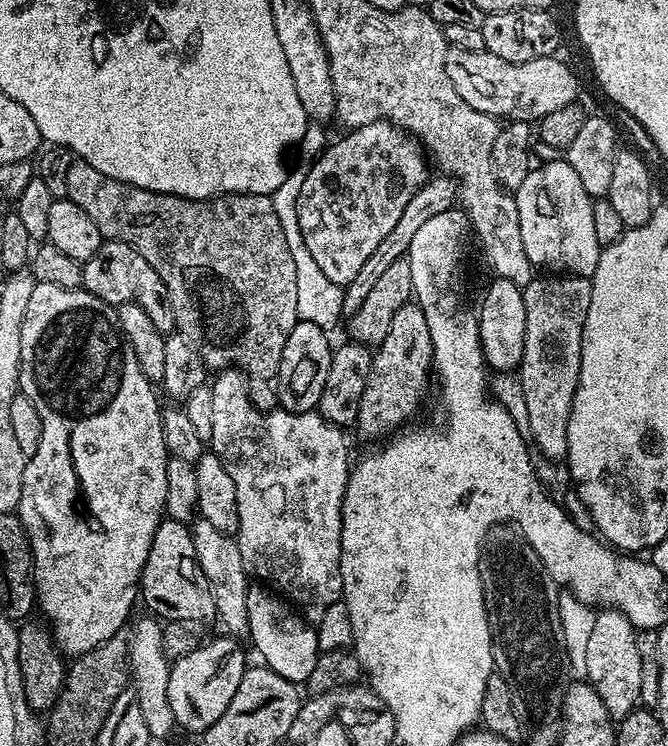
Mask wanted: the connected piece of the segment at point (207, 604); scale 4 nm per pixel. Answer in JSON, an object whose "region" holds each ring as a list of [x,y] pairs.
{"region":[[[183,520],[160,521],[150,544],[150,554],[140,575],[139,595],[153,617],[161,621],[180,620],[192,626],[199,626],[203,620],[217,619],[214,598],[210,594],[210,582],[202,574],[202,566],[196,561],[191,527]]]}

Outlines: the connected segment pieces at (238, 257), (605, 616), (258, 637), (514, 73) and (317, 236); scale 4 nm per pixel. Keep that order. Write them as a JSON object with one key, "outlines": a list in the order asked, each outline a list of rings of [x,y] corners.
{"outlines":[[[[79,158],[73,159],[66,170],[66,190],[68,191],[67,199],[73,200],[78,206],[82,206],[82,210],[86,210],[86,214],[90,214],[90,218],[94,218],[94,226],[98,226],[104,240],[117,240],[134,246],[138,250],[138,254],[142,254],[142,258],[146,258],[146,262],[150,262],[150,266],[154,266],[158,278],[162,278],[164,289],[168,295],[168,310],[172,314],[175,331],[191,344],[205,369],[225,370],[233,368],[239,370],[246,377],[248,395],[252,397],[253,401],[259,402],[261,405],[268,403],[271,405],[274,400],[273,385],[276,383],[276,375],[280,369],[282,346],[286,346],[286,338],[290,338],[290,330],[294,330],[298,319],[296,315],[298,284],[294,274],[294,258],[290,258],[290,250],[286,246],[286,234],[282,230],[282,222],[278,218],[278,210],[274,206],[272,196],[227,192],[224,196],[211,196],[209,200],[191,200],[181,196],[142,190],[138,186],[118,182],[114,178],[102,174],[102,170],[94,170],[94,166],[90,166],[90,162]]],[[[605,607],[596,612],[594,631],[586,649],[586,680],[602,698],[613,721],[621,722],[635,712],[642,690],[642,654],[638,654],[637,628],[616,608]]],[[[260,582],[253,583],[248,589],[246,614],[247,635],[252,636],[253,646],[260,651],[260,656],[264,659],[261,661],[291,684],[300,686],[308,681],[321,654],[315,627],[309,624],[287,599],[281,598]]],[[[449,47],[444,54],[444,73],[454,90],[474,110],[497,118],[515,117],[519,108],[531,104],[536,114],[545,116],[577,99],[576,76],[556,56],[534,58],[530,62],[506,62],[498,54]]],[[[372,120],[344,135],[348,136],[333,144],[331,141],[309,163],[313,164],[307,165],[304,180],[296,189],[296,221],[302,230],[306,250],[310,250],[310,258],[318,262],[322,274],[326,274],[330,282],[341,286],[347,286],[354,274],[362,270],[366,258],[370,258],[370,254],[374,254],[374,249],[378,247],[378,242],[390,234],[390,229],[398,222],[402,210],[406,210],[410,198],[414,198],[414,194],[418,194],[430,179],[421,141],[393,121]]]]}

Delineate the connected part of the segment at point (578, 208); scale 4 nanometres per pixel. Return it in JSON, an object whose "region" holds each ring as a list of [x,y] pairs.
{"region":[[[564,158],[537,163],[526,172],[524,181],[520,188],[515,189],[514,195],[518,206],[518,226],[522,226],[522,246],[526,246],[526,258],[530,258],[532,265],[545,264],[548,270],[591,278],[598,266],[602,246],[594,234],[593,197],[586,194],[578,174],[574,174],[574,166],[570,166]]]}

